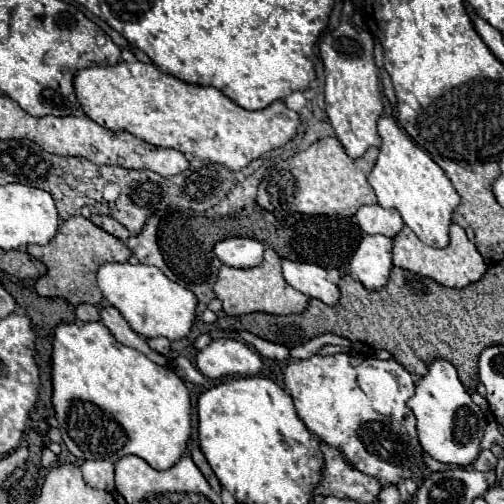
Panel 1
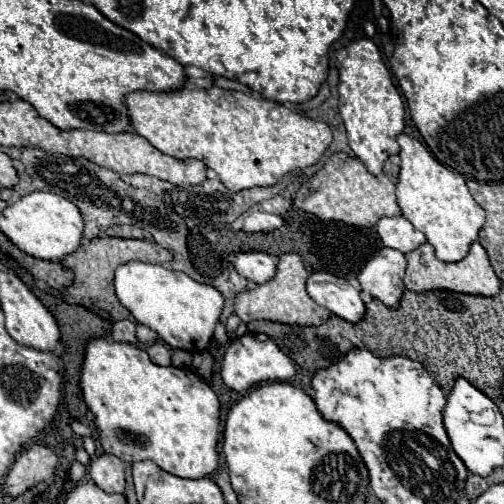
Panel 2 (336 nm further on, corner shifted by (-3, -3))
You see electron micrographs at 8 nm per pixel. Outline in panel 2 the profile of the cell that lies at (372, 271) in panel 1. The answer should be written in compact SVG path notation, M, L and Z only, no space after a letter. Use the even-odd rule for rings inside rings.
M379 249L359 273L361 291L383 301L387 307L397 307L405 291L405 255L397 249Z

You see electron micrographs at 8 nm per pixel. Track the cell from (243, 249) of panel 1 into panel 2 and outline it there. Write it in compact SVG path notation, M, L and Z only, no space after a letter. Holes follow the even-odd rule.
M237 253L235 261L233 261L235 269L239 275L243 275L245 279L253 281L253 283L265 283L269 279L273 279L275 275L275 267L277 267L277 257L269 255L269 253Z

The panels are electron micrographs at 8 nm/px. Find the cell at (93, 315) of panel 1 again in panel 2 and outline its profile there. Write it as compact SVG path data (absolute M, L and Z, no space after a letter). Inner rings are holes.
M129 319L115 321L115 323L113 323L113 329L111 329L111 337L113 337L115 341L137 343L137 339L135 339L135 323L129 321Z

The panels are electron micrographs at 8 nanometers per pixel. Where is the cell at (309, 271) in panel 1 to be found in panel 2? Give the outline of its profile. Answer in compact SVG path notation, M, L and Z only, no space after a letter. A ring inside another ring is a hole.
M323 271L311 273L307 279L307 291L315 303L345 321L357 323L365 313L365 305L359 297L359 291L337 275Z

